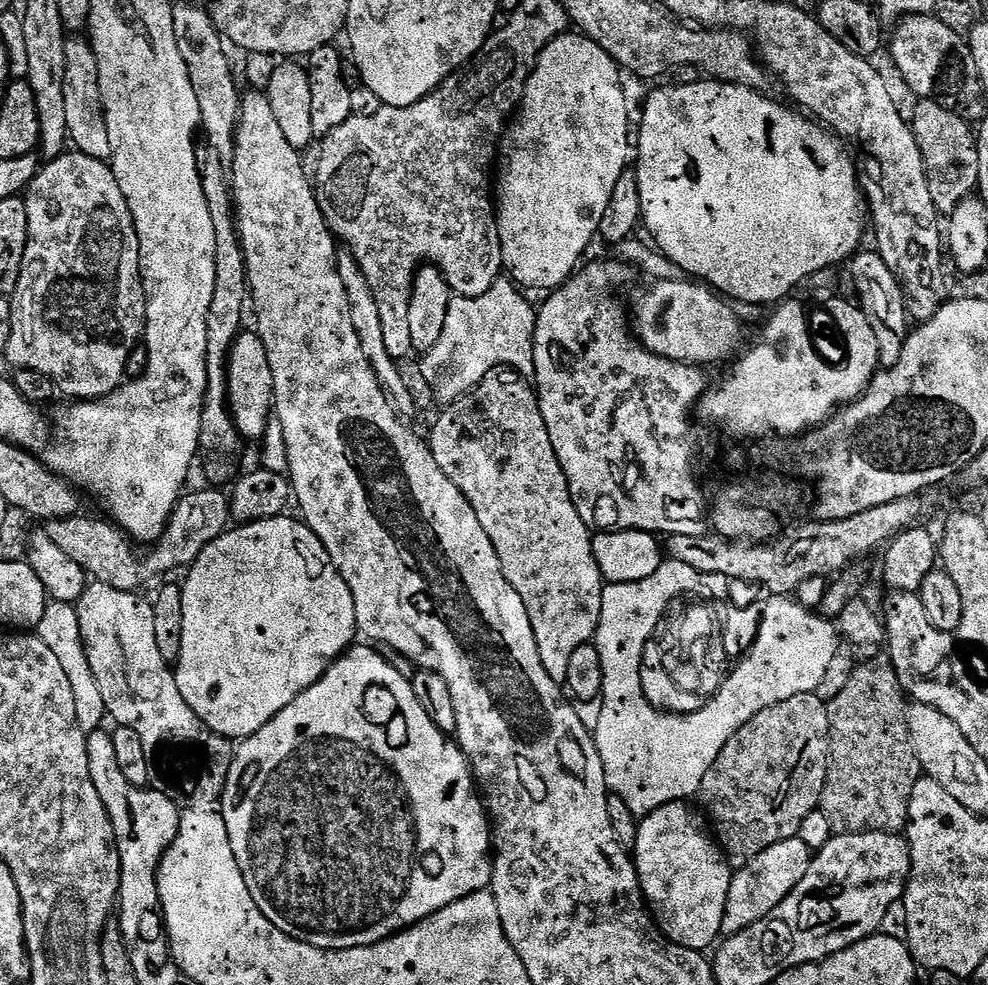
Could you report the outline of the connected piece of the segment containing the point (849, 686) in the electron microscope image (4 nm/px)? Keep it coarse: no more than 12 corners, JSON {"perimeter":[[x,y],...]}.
{"perimeter":[[887,655],[827,701],[835,835],[900,834],[922,769]]}

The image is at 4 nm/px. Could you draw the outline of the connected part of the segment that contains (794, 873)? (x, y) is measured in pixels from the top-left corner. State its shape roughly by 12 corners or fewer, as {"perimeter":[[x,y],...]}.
{"perimeter":[[783,840],[730,882],[725,937],[766,918],[806,878],[814,852]]}

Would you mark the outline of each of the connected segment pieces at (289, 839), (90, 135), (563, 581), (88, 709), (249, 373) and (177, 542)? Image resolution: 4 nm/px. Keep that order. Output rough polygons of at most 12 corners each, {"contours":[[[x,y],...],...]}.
{"contours":[[[372,648],[239,741],[258,910],[385,940],[492,883],[464,751]],[[87,39],[64,41],[62,99],[71,147],[112,158]],[[495,368],[430,439],[556,684],[606,581],[535,387]],[[48,602],[38,635],[74,690],[85,734],[106,720],[75,607]],[[262,338],[228,355],[228,409],[245,441],[263,438],[274,374]],[[223,491],[181,495],[136,557],[107,519],[47,521],[54,546],[95,583],[136,592],[187,569],[230,528]]]}

